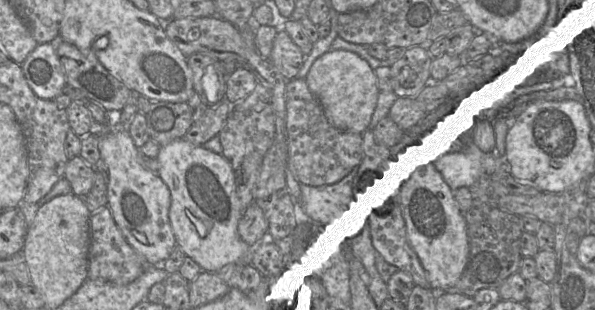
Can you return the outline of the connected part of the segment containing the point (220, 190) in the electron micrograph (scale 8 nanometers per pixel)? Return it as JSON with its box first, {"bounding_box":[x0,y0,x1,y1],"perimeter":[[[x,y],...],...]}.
{"bounding_box":[158,138,251,272],"perimeter":[[[180,138],[166,145],[160,145],[158,162],[159,176],[171,194],[169,219],[176,244],[185,255],[192,258],[202,271],[218,272],[229,264],[251,265],[251,246],[242,240],[238,232],[239,221],[245,210],[237,194],[235,171],[224,155]]]}

